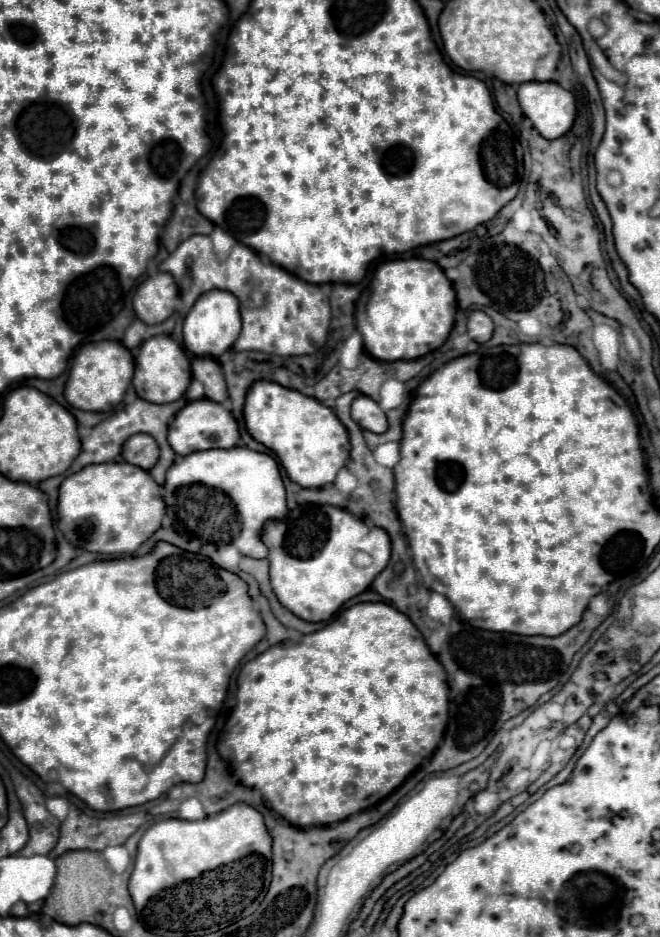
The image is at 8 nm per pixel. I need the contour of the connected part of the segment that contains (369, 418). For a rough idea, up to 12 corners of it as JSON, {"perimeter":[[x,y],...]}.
{"perimeter":[[356,397],[352,419],[372,433],[384,433],[388,421],[370,397]]}

